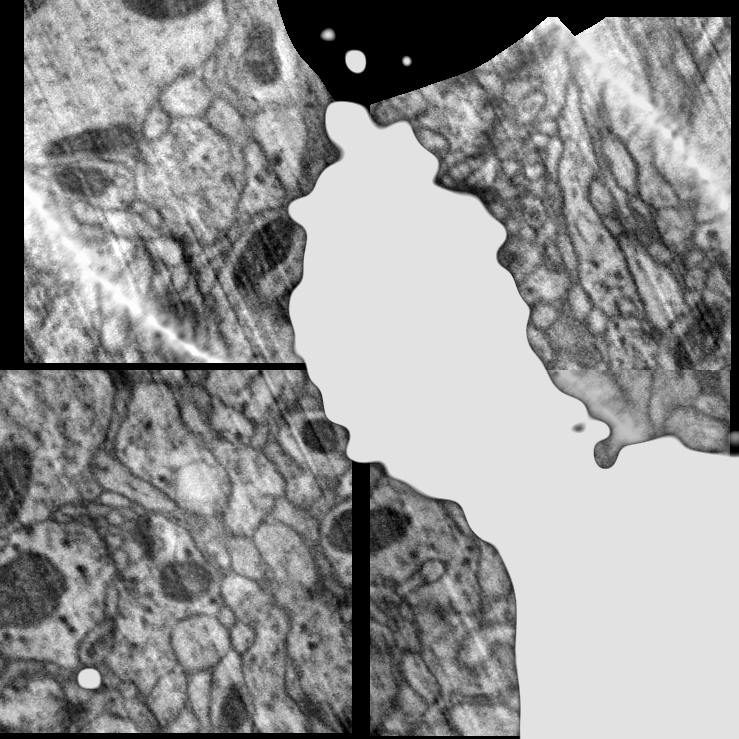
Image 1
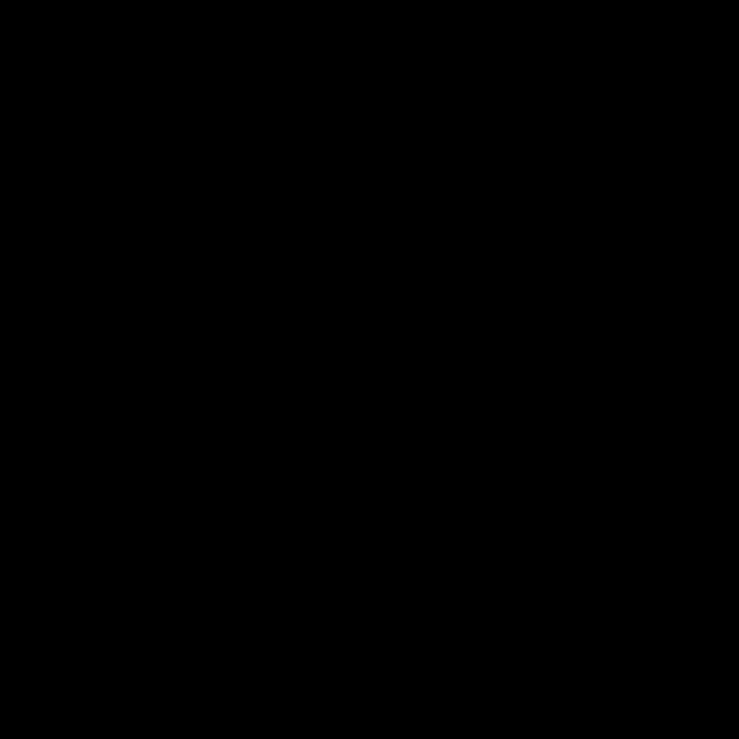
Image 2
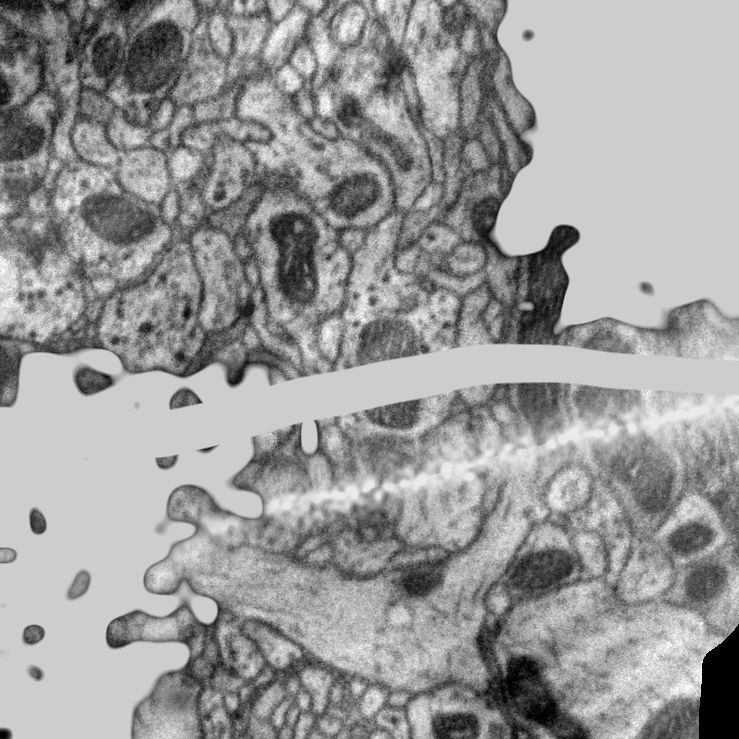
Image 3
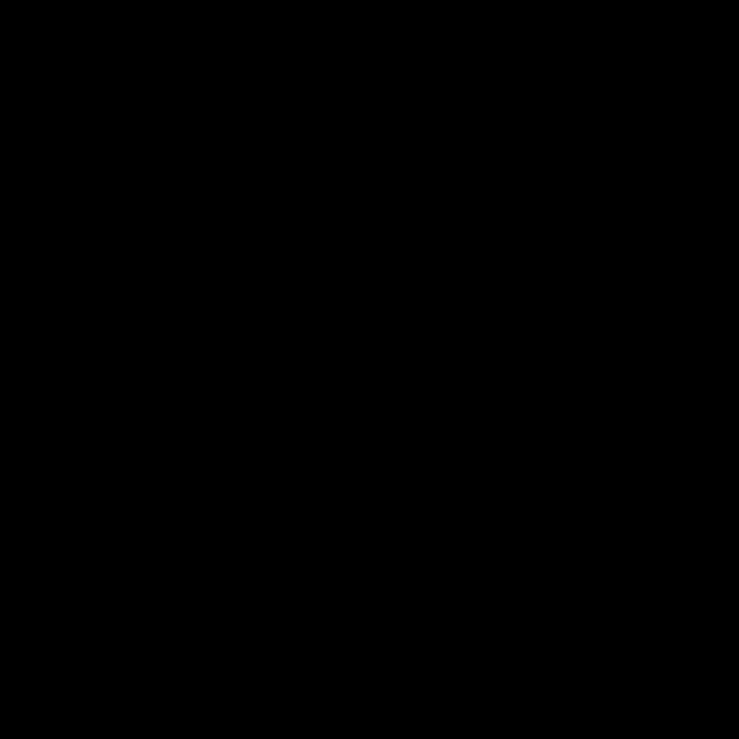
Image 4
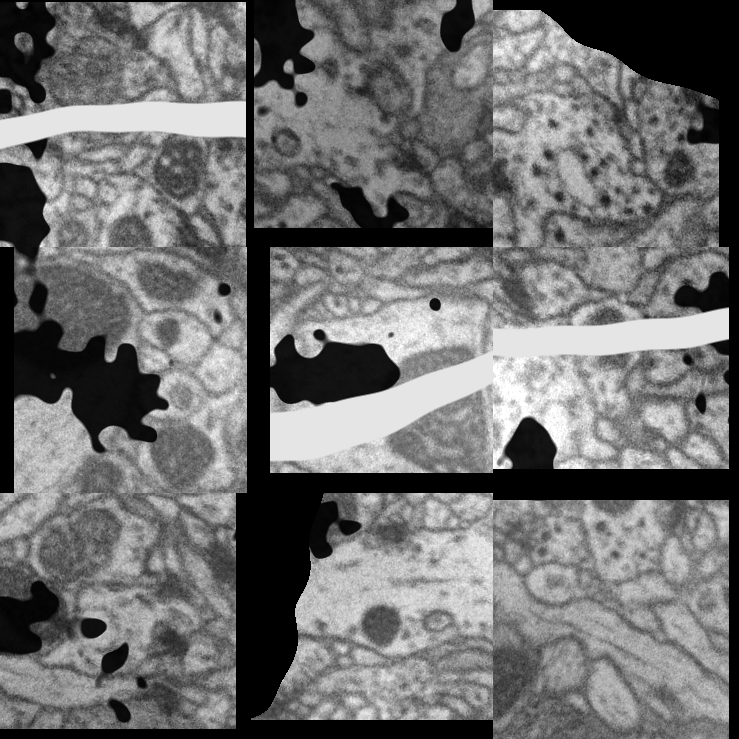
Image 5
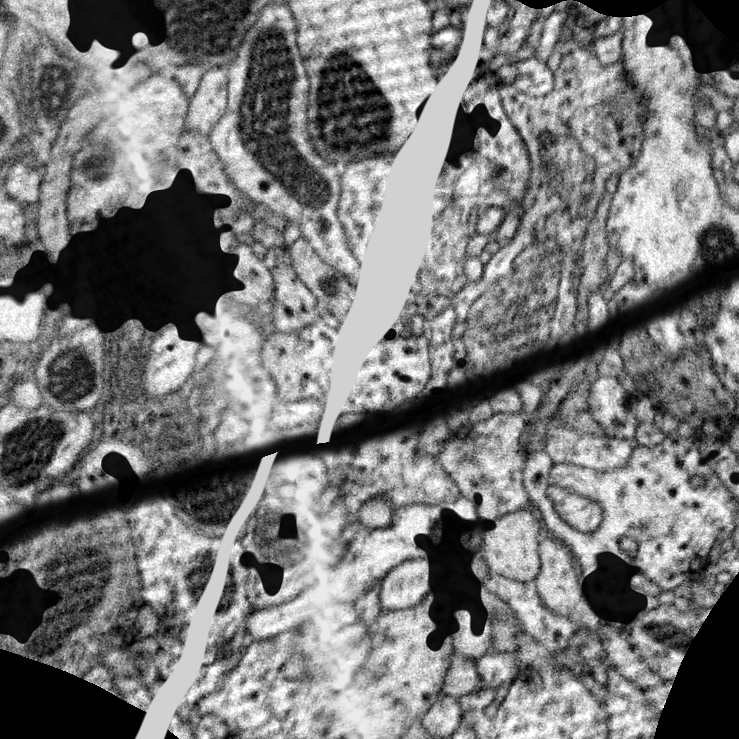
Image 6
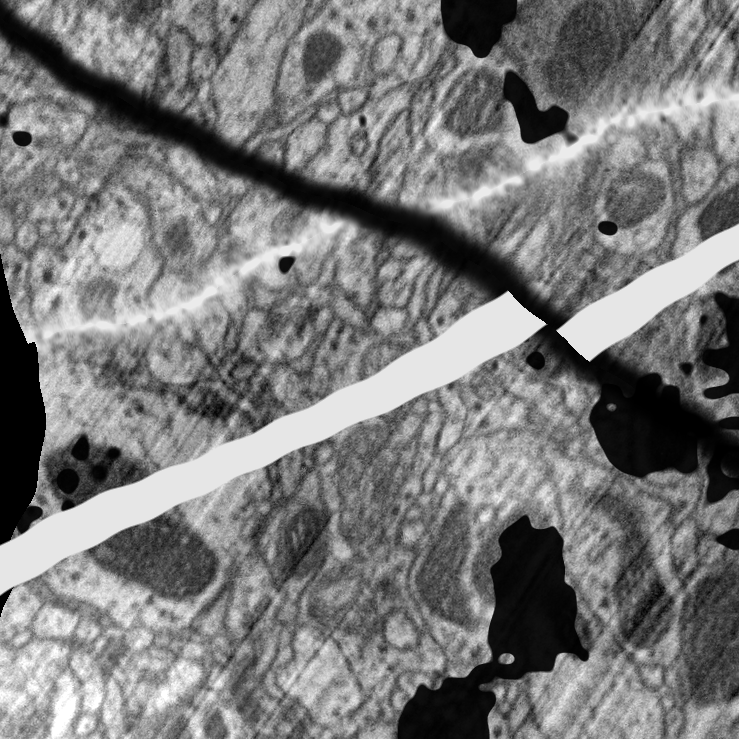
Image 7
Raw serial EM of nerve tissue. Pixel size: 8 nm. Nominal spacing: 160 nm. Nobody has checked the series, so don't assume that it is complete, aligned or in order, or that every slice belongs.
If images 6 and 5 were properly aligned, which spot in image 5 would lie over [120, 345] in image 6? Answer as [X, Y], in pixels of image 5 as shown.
[579, 713]

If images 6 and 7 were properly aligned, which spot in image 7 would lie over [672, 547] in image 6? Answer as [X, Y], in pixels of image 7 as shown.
[100, 228]

